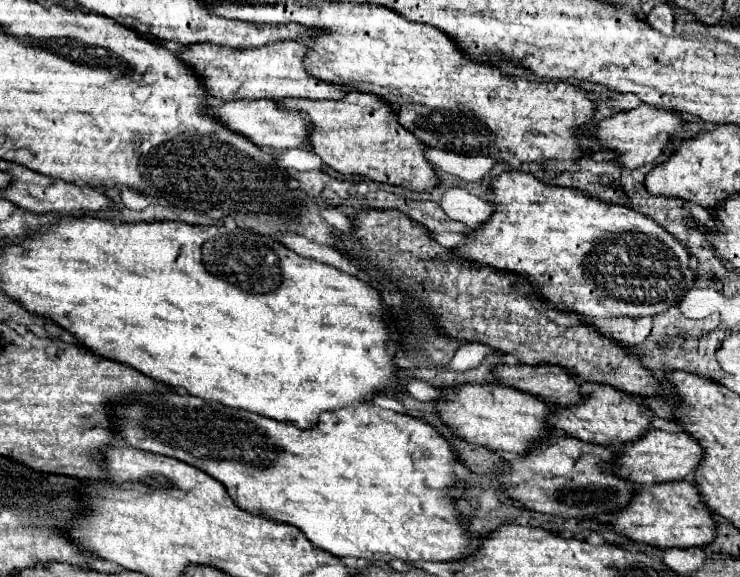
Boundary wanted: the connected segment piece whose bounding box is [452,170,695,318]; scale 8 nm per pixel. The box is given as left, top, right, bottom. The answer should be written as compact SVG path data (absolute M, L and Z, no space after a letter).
M516 170L502 172L500 176L494 176L490 180L490 190L494 194L494 214L478 230L468 232L464 244L460 244L452 250L458 256L464 256L464 260L476 260L476 262L488 264L496 270L506 270L506 272L510 270L510 272L520 272L522 276L528 276L528 280L532 280L532 284L536 284L536 288L544 290L544 296L548 296L548 300L552 300L552 304L556 304L556 308L568 308L568 312L580 312L584 316L632 316L632 318L636 318L636 316L656 316L660 312L666 312L670 306L676 306L694 282L695 275L692 274L692 270L688 266L688 260L690 260L688 250L672 234L668 234L664 228L660 228L654 220L648 220L648 216L644 216L640 212L632 212L632 208L608 204L608 202L602 202L602 200L596 200L596 198L588 198L574 188L550 186L550 184L538 182L532 174L516 172Z

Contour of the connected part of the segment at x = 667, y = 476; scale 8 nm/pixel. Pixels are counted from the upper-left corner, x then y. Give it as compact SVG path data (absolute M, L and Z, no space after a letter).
M652 430L644 440L636 440L636 444L628 444L628 448L622 448L618 456L614 458L616 476L622 476L622 480L630 480L632 484L654 484L654 482L672 482L672 480L686 480L702 460L702 448L696 440L686 436L684 432L662 432Z

